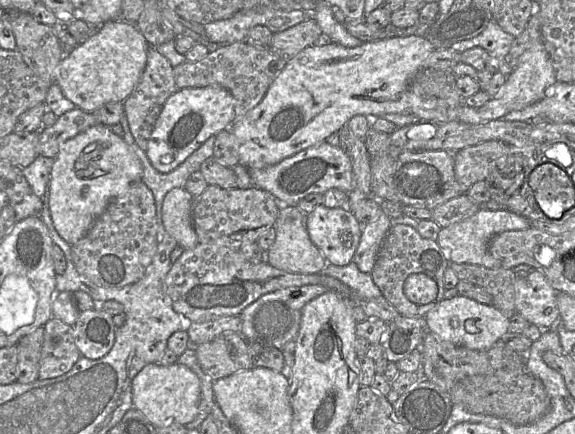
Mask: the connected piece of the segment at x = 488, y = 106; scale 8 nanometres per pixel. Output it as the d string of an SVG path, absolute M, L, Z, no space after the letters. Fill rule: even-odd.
M540 39L523 53L517 66L507 76L504 85L497 94L481 107L461 106L458 121L466 124L481 124L502 119L511 111L522 110L543 99L545 90L556 81L552 59L544 47L543 40Z

